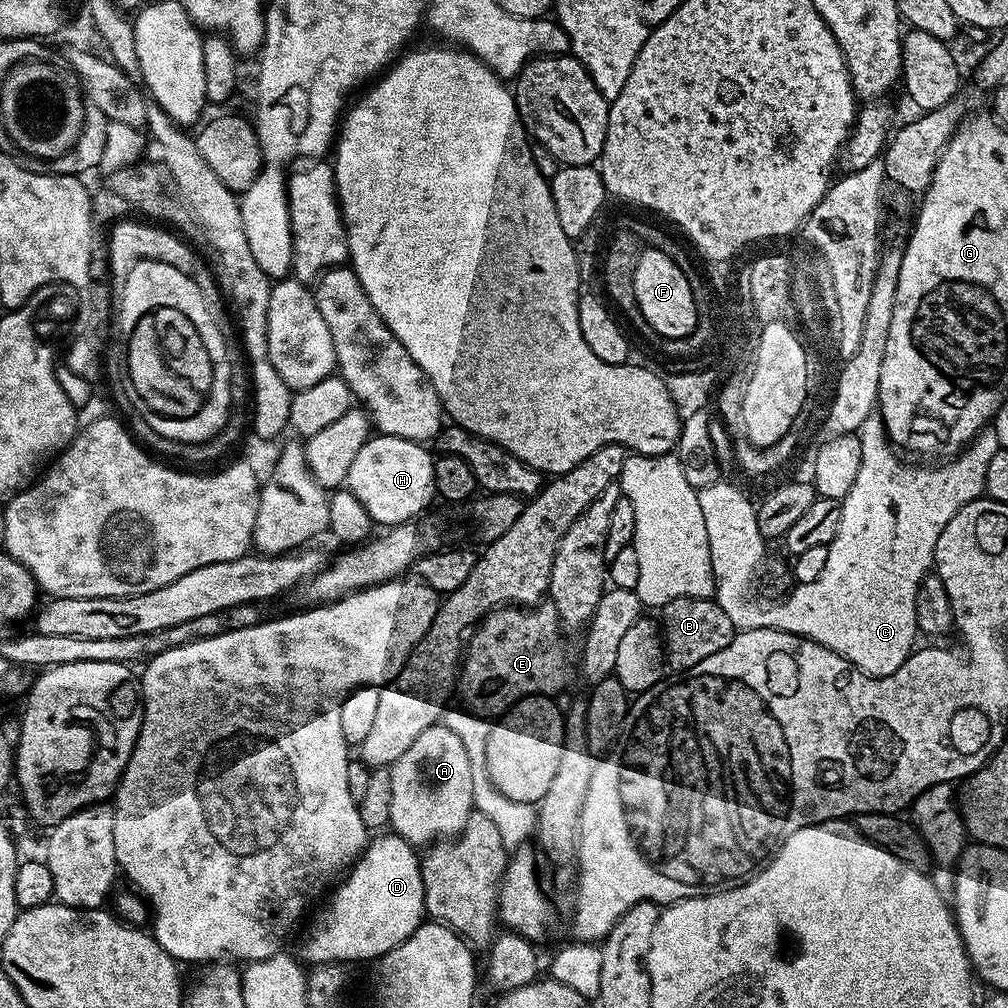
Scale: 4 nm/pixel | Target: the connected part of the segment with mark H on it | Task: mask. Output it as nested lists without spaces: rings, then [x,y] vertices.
[[[376,434],[364,443],[362,450],[358,450],[354,463],[350,465],[346,488],[354,494],[354,498],[358,498],[358,502],[362,502],[362,506],[366,506],[366,514],[370,514],[373,525],[395,526],[415,521],[415,516],[426,511],[432,500],[437,499],[434,486],[434,456],[424,448],[427,447],[423,443],[414,440]]]

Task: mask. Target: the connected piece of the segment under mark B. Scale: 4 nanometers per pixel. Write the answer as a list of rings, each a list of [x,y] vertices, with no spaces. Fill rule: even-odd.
[[[693,596],[676,598],[660,610],[661,637],[665,647],[665,661],[672,671],[686,672],[710,654],[717,653],[734,638],[736,629],[726,612],[715,602],[715,599],[698,599]]]

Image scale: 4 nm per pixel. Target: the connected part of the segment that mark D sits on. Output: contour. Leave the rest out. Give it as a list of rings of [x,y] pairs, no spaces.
[[[387,835],[380,836],[377,840],[376,837],[369,839],[356,863],[343,877],[343,880],[345,879],[344,885],[342,885],[342,880],[339,887],[331,893],[331,896],[333,895],[332,905],[322,909],[317,914],[316,921],[309,926],[308,937],[304,940],[305,957],[303,956],[305,961],[307,961],[306,959],[309,960],[309,965],[335,964],[337,962],[349,962],[348,960],[379,961],[381,956],[390,950],[394,950],[402,942],[406,942],[406,938],[410,938],[410,934],[414,934],[414,930],[419,928],[425,919],[424,883],[420,873],[417,849],[408,841],[403,840],[401,836]]]

